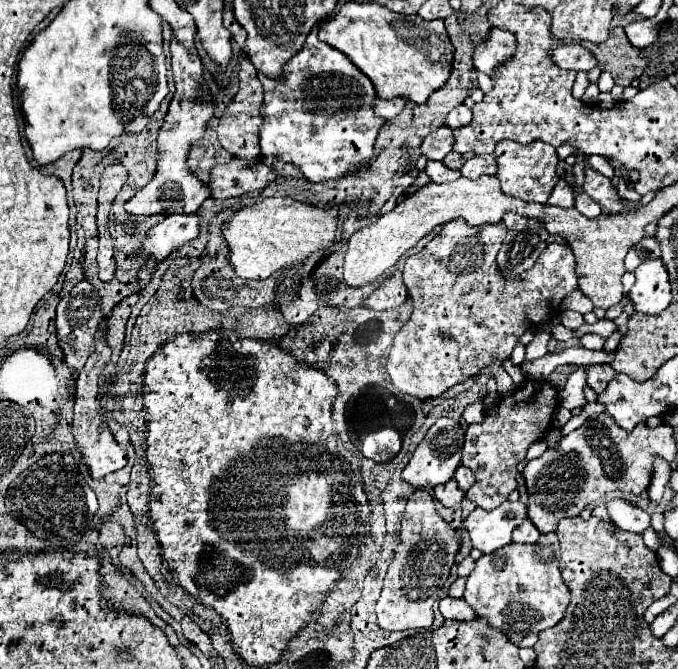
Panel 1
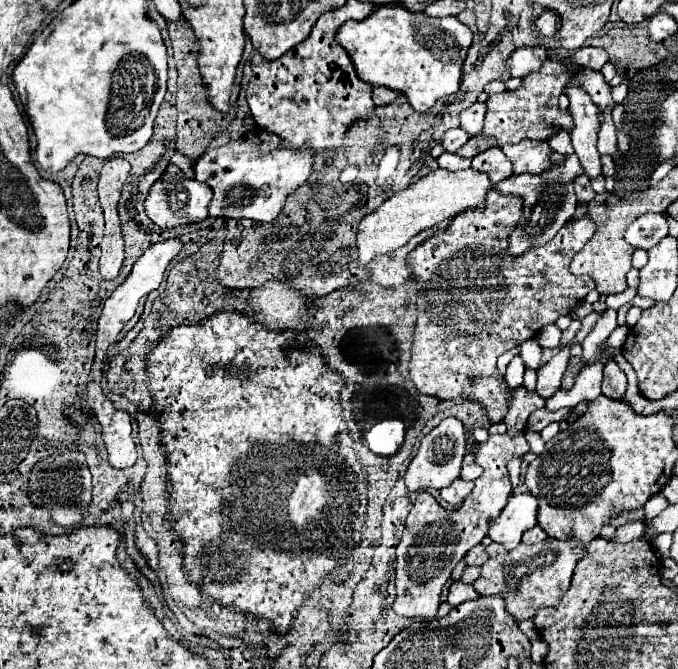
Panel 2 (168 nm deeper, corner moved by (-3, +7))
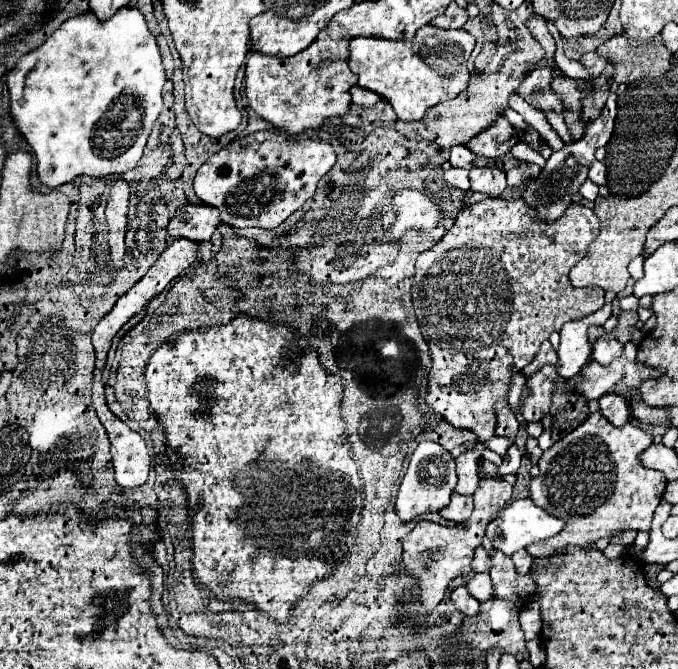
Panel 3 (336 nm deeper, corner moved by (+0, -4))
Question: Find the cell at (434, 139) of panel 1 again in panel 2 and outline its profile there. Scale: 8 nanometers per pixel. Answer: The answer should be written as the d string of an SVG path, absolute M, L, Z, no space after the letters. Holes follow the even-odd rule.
M459 127L459 129L449 129L449 131L443 135L441 145L445 147L445 151L455 153L455 151L457 151L459 147L463 147L467 141L469 141L469 135Z

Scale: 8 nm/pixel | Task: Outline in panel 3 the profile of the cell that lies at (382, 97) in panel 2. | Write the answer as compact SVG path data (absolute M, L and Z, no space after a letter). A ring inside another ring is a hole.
M356 86L356 88L350 90L350 92L352 92L352 102L354 102L356 106L370 108L370 106L374 106L374 104L378 104L378 102L382 100L378 94L374 94L374 92L370 92L370 90L364 90L364 88L360 88L360 86Z

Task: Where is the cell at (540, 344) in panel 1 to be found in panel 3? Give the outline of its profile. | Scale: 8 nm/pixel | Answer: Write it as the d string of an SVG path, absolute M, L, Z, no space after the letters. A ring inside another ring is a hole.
M518 372L514 378L512 378L512 384L510 384L510 408L512 410L518 410L520 408L520 400L522 400L522 392L524 392L524 386L526 386L526 376L522 372Z

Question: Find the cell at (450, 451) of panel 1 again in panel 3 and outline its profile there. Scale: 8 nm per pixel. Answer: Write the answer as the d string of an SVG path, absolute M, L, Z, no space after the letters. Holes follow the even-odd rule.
M420 442L410 458L410 466L408 466L404 480L400 484L400 490L398 490L396 512L398 512L400 520L408 522L408 520L414 520L428 512L442 510L450 502L456 482L458 482L456 462L450 456L450 452L444 446L440 446L438 442Z

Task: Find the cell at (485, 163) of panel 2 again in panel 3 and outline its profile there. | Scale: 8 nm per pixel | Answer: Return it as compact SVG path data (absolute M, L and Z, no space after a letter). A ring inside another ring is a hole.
M472 168L470 190L484 192L488 196L500 196L506 190L506 174L500 168Z

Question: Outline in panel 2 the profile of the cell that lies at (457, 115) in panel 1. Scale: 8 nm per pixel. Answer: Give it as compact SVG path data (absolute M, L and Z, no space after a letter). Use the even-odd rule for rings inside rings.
M475 103L475 105L471 105L469 109L465 109L465 111L459 115L459 119L461 119L461 129L465 129L471 137L473 137L473 135L479 135L481 129L483 129L485 113L487 113L485 103Z

